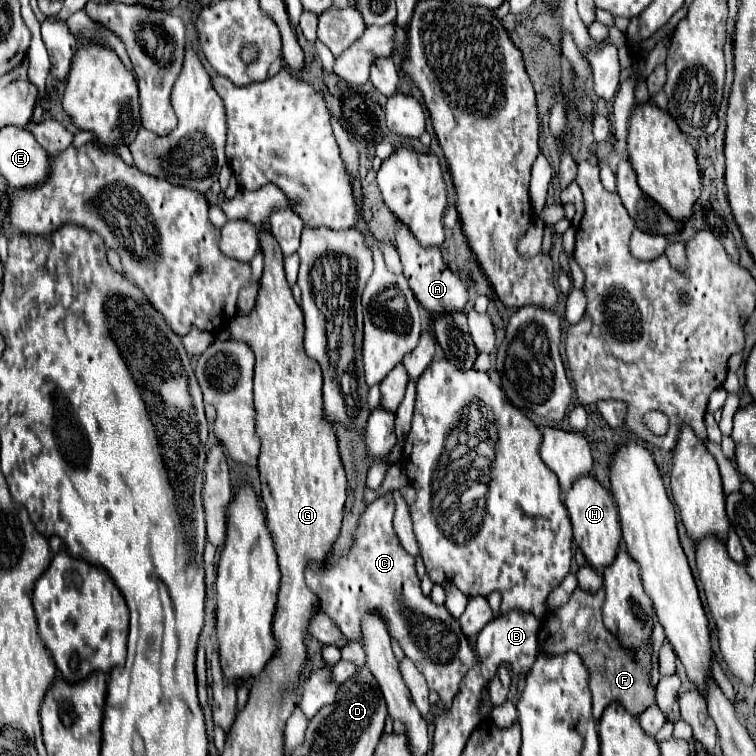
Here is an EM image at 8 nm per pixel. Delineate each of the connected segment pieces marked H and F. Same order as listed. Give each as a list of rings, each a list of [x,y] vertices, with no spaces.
[[[582,476],[566,492],[564,504],[570,514],[574,540],[580,546],[580,550],[584,552],[588,564],[596,570],[610,566],[610,562],[614,562],[614,554],[618,554],[618,546],[622,540],[620,520],[618,520],[618,512],[616,512],[616,504],[612,500],[612,494],[600,482],[596,482],[596,478]]]
[[[576,588],[564,606],[552,610],[548,616],[540,620],[538,646],[540,646],[540,652],[562,654],[572,650],[582,658],[584,666],[590,670],[592,710],[596,720],[600,720],[604,708],[610,702],[622,702],[622,706],[630,714],[638,716],[642,710],[646,710],[656,702],[654,688],[650,684],[650,674],[652,674],[650,644],[646,650],[638,650],[638,652],[624,650],[620,642],[602,624],[602,602],[604,602],[602,588],[594,594],[584,592],[582,588]]]

